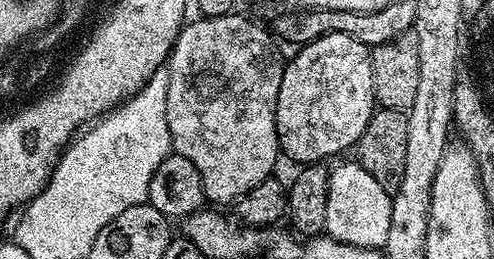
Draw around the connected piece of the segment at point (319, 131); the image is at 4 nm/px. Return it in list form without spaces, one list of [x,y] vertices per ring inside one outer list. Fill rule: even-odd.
[[[328,33],[311,43],[303,43],[294,56],[282,68],[280,93],[276,97],[276,133],[283,156],[305,165],[329,161],[333,155],[346,151],[357,144],[368,121],[374,116],[376,104],[372,89],[371,48],[348,33]]]

